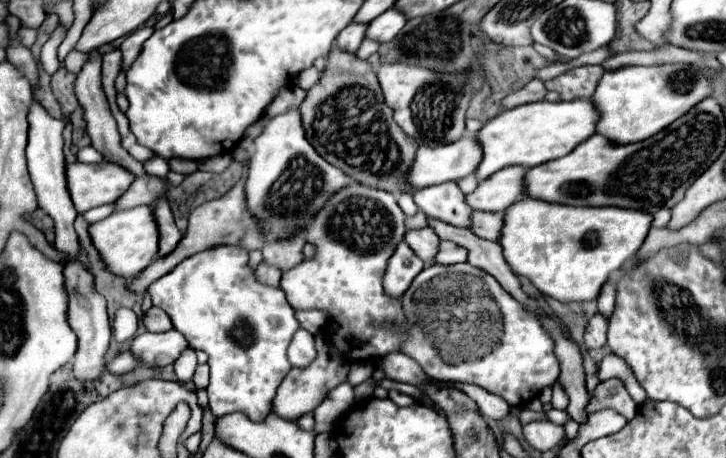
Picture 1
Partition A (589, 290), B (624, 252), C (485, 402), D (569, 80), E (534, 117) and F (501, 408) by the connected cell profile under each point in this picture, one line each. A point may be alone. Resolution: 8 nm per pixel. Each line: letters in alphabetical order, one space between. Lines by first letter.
A B
C F
D
E

